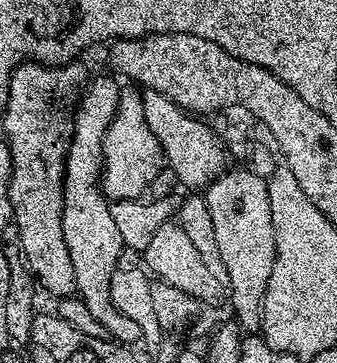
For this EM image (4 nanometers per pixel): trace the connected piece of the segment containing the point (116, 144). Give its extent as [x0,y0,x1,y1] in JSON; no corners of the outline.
[101,87,161,201]

